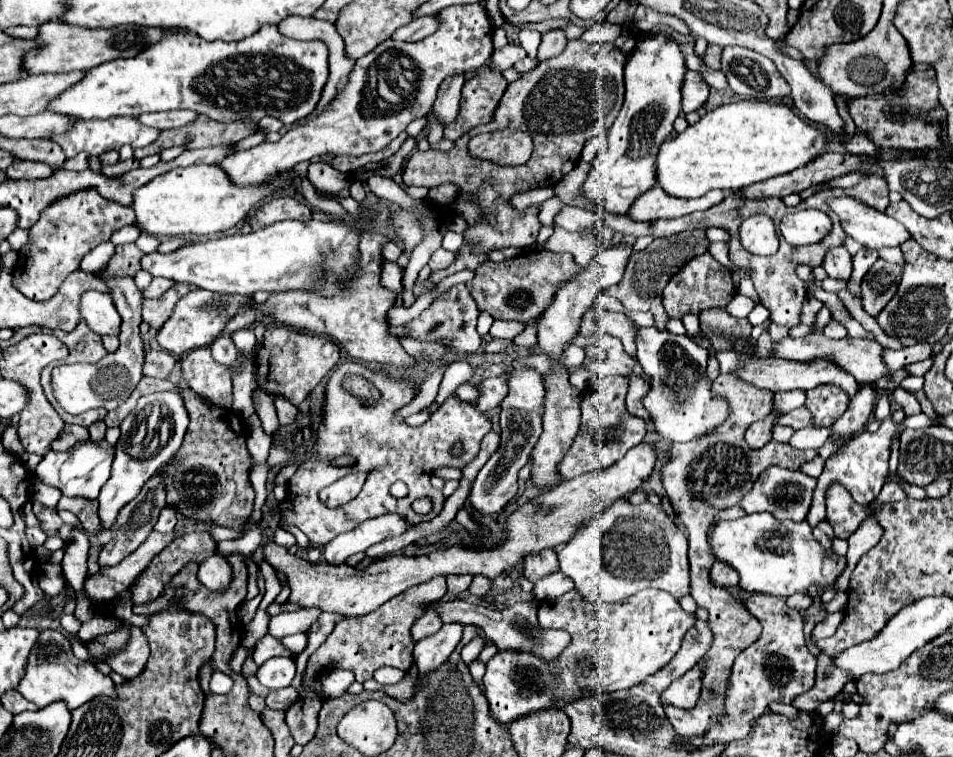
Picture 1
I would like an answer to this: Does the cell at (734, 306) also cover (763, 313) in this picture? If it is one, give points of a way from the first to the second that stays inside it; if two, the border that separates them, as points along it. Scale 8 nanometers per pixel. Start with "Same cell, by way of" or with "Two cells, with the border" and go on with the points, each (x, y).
Two cells, with the border (747, 318), (747, 316), (751, 313), (751, 310), (755, 308), (756, 303)

